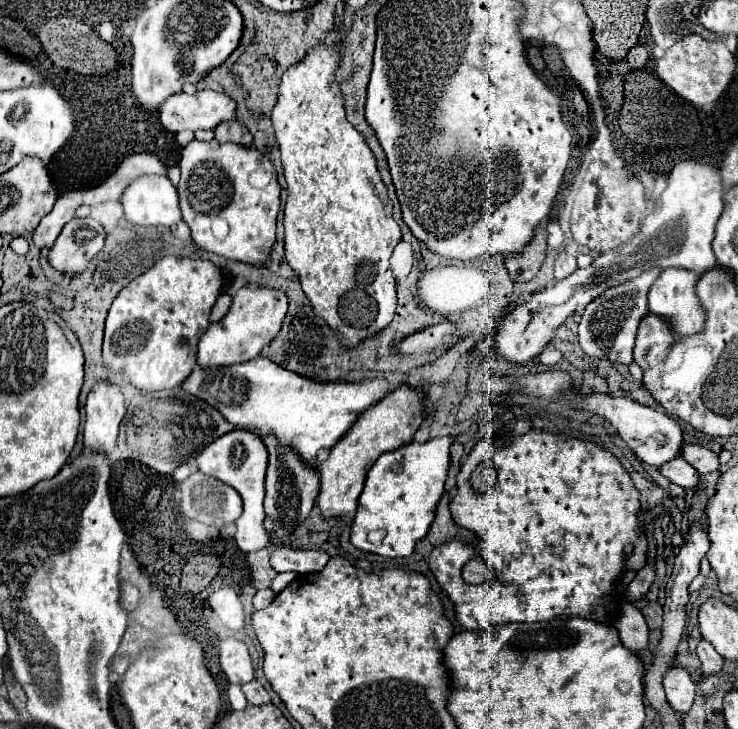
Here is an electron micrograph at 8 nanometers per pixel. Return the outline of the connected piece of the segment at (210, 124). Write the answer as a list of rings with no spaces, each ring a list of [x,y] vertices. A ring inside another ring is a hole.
[[[196,90],[194,94],[186,94],[186,92],[178,92],[172,98],[168,98],[162,106],[160,106],[160,122],[166,130],[170,132],[180,132],[180,130],[212,130],[216,128],[220,122],[232,120],[234,118],[234,110],[236,104],[230,96],[222,94],[222,92],[214,92],[214,90]]]

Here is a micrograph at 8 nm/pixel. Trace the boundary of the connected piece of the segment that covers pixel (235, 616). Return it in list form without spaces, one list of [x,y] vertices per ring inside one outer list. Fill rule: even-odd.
[[[220,588],[210,596],[212,610],[222,618],[222,622],[240,632],[244,628],[244,610],[238,600],[238,594],[232,588]]]

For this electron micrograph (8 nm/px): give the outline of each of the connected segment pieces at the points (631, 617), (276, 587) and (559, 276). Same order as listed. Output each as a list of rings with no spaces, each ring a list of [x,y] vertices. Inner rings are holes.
[[[624,602],[622,616],[614,626],[620,632],[622,644],[626,648],[638,654],[648,650],[648,626],[646,626],[642,612],[636,606],[632,606],[630,602]]]
[[[284,572],[284,574],[278,574],[274,580],[272,580],[272,584],[270,584],[270,590],[274,592],[274,594],[280,594],[294,578],[296,578],[298,574],[292,574],[292,572]]]
[[[558,254],[556,256],[556,266],[554,266],[554,276],[556,280],[564,280],[566,276],[570,276],[576,270],[576,258],[572,254]]]

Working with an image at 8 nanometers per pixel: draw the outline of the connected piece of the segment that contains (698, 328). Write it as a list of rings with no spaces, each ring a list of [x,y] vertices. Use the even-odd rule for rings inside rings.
[[[668,268],[668,270],[662,270],[662,274],[658,276],[658,280],[652,284],[648,292],[650,312],[664,318],[670,324],[670,330],[672,334],[676,334],[676,338],[686,338],[686,336],[692,336],[704,330],[706,310],[700,298],[696,296],[698,280],[700,280],[698,272],[684,270],[684,268]]]

